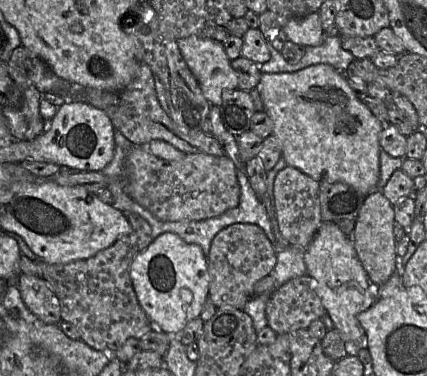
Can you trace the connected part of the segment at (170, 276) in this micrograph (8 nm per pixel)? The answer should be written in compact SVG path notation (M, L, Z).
M170 232L163 233L139 253L130 267L130 278L138 302L155 327L171 337L177 335L195 318L200 317L204 304L209 297L210 276L208 262L201 247L189 244L178 235Z

